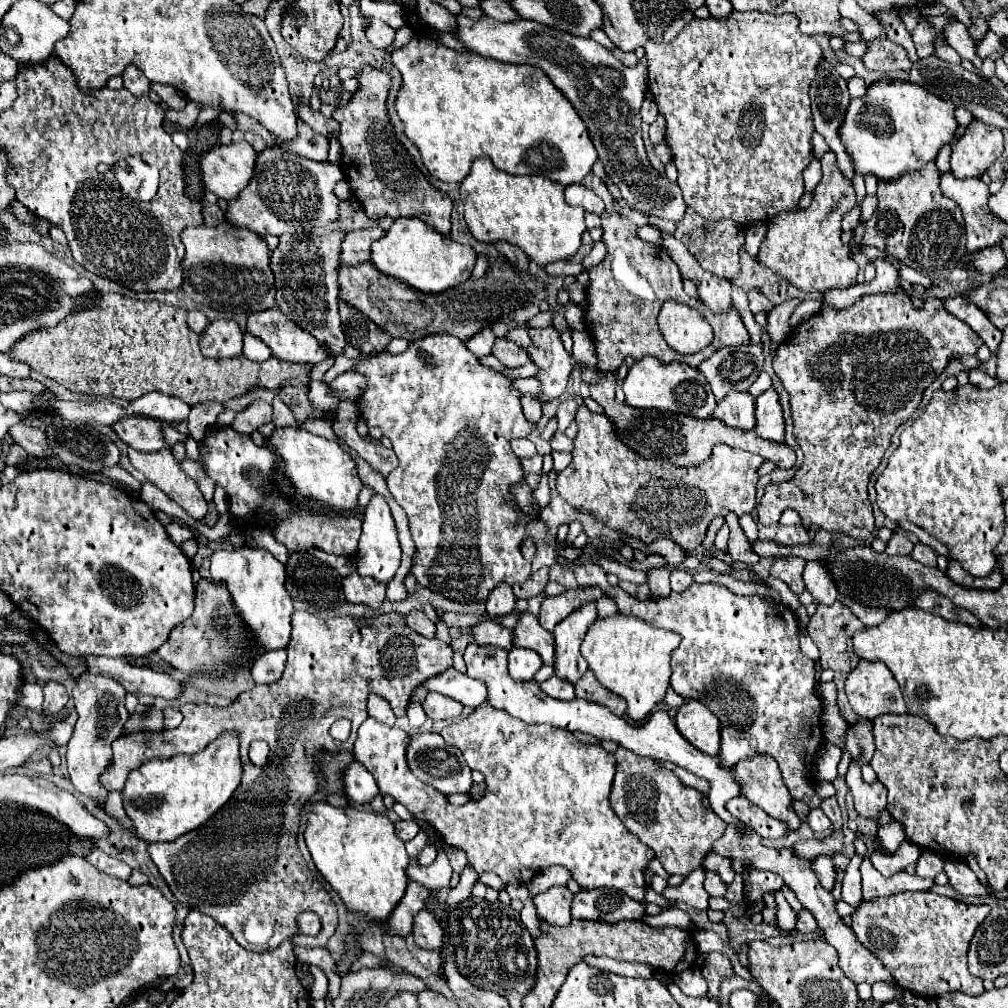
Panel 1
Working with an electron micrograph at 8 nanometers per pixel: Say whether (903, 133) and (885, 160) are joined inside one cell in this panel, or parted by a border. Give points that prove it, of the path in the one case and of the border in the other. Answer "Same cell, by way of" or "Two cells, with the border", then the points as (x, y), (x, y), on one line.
Same cell, by way of (899, 149)

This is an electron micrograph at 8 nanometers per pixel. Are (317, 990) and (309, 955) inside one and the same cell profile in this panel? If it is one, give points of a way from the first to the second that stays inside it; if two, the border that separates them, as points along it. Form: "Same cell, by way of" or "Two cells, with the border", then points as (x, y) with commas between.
Two cells, with the border (310, 965), (314, 965), (318, 968), (321, 968), (328, 977), (329, 986), (327, 996)

